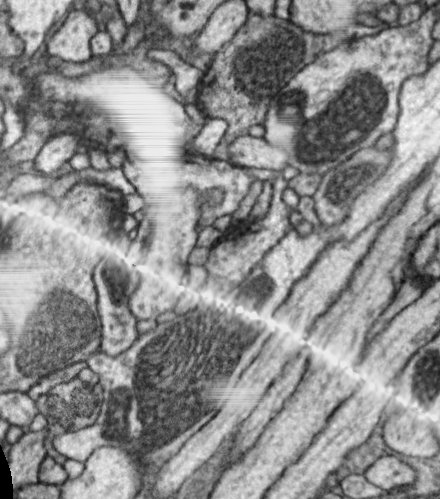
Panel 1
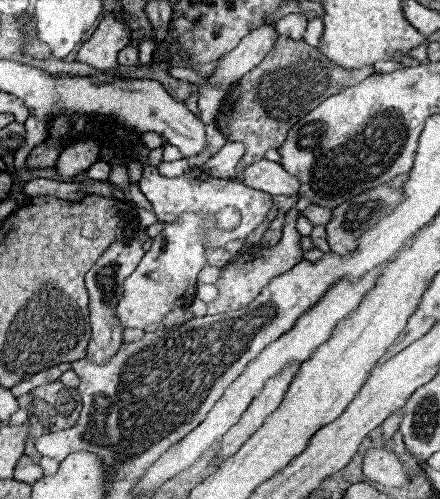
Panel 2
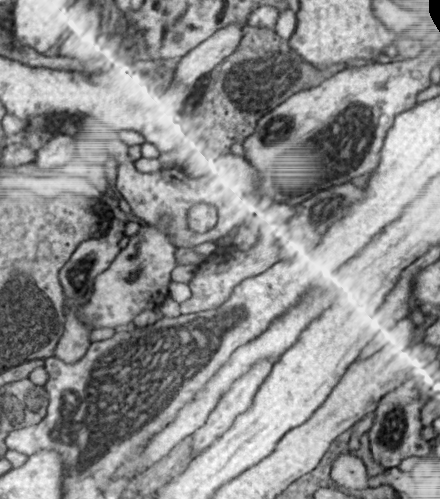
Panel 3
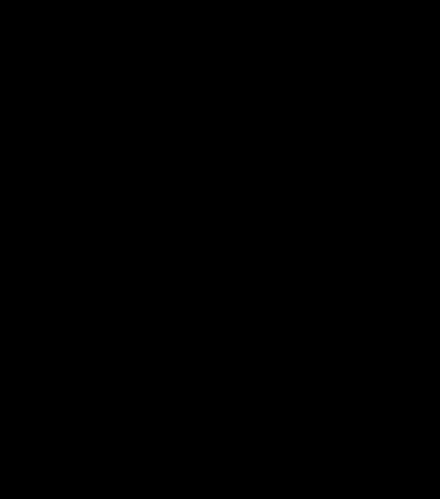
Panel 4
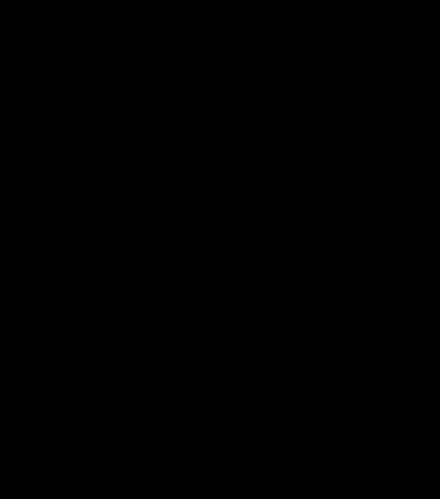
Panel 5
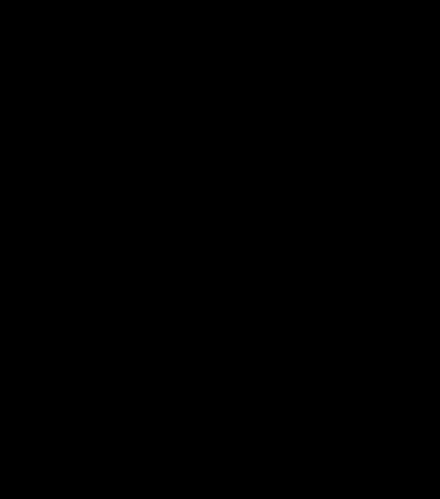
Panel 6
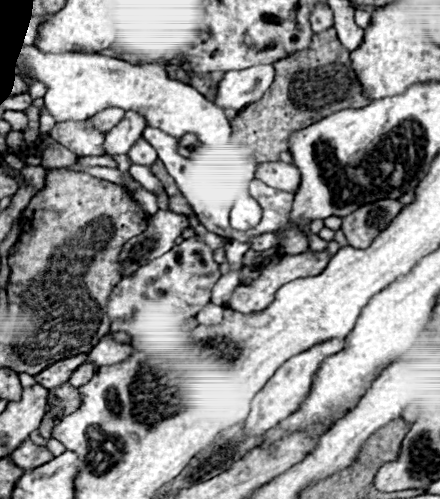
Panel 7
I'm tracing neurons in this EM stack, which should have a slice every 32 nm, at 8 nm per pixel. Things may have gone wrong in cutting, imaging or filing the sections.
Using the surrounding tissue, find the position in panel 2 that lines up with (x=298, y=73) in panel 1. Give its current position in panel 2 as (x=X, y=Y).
(x=322, y=102)

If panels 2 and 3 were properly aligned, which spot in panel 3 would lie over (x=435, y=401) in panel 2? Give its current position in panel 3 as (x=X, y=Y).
(x=405, y=406)

